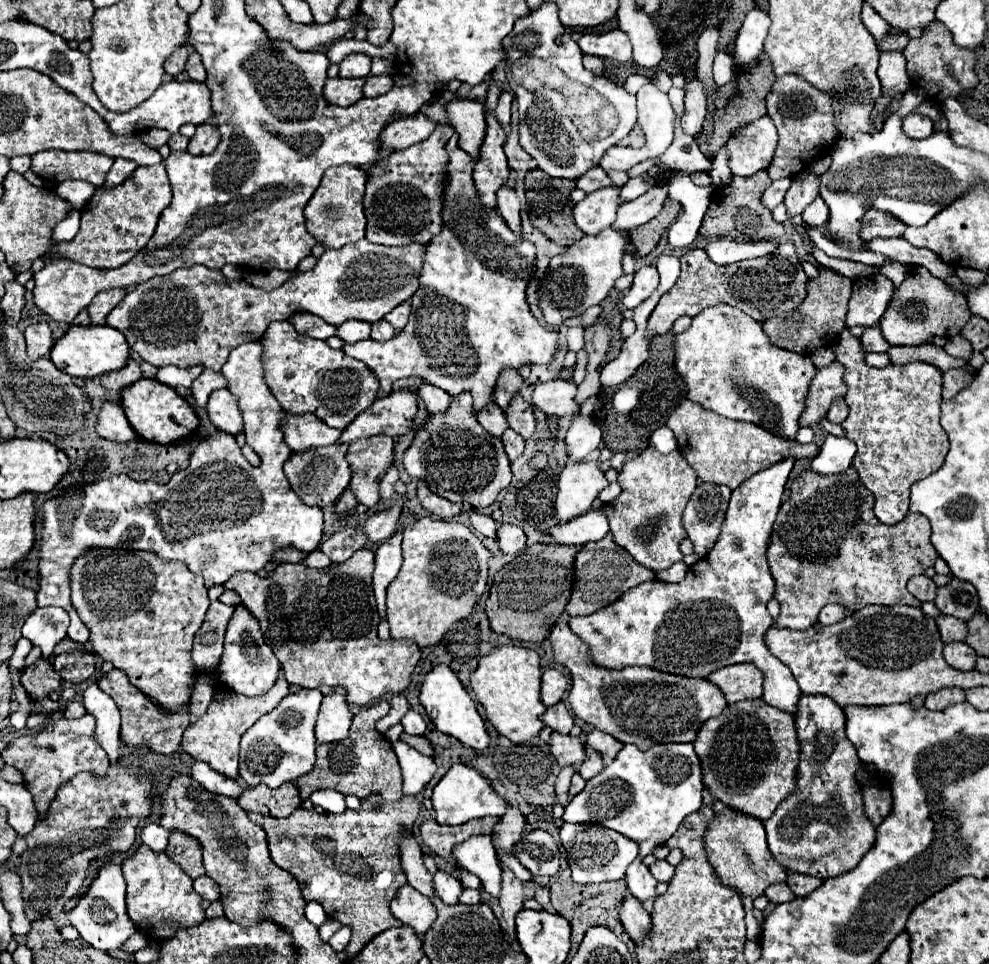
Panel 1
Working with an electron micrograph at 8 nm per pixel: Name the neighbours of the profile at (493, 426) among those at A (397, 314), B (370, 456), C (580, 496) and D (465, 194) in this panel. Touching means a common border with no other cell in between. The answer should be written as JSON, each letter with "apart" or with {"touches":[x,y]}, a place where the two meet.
{"A":"apart","B":"apart","C":"apart","D":{"touches":[484,406]}}

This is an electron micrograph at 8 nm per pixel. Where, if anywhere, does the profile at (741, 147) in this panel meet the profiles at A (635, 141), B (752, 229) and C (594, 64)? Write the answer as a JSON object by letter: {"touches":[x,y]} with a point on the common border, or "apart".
{"A":"apart","B":{"touches":[750,175]},"C":"apart"}

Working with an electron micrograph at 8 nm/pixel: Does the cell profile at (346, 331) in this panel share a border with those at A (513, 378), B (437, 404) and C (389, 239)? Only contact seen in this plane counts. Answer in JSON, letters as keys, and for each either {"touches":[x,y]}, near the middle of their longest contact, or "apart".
{"A":"apart","B":"apart","C":"apart"}

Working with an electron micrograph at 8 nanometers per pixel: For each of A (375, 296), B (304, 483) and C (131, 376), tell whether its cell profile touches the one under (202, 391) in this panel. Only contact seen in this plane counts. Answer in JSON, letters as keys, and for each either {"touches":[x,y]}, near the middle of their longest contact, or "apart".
{"A":{"touches":[212,369]},"B":"apart","C":"apart"}

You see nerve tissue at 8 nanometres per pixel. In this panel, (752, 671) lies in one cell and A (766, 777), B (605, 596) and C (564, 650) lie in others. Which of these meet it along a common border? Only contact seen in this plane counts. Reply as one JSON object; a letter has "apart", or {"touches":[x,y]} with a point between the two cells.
{"A":{"touches":[744,699]},"B":"apart","C":{"touches":[719,688]}}

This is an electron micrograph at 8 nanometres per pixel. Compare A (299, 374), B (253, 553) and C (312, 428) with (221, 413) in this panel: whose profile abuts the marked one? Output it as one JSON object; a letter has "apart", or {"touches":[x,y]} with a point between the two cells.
{"A":"apart","B":{"touches":[238,406]},"C":"apart"}

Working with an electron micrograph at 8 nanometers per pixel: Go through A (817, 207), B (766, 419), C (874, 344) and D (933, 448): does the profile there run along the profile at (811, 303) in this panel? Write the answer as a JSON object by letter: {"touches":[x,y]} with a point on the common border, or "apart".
{"A":"apart","B":{"touches":[777,345]},"C":"apart","D":{"touches":[838,336]}}

